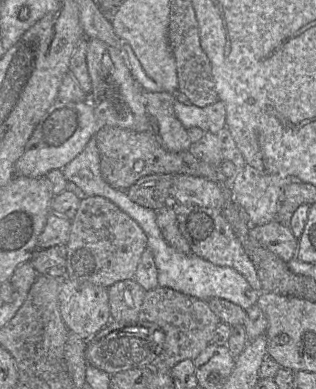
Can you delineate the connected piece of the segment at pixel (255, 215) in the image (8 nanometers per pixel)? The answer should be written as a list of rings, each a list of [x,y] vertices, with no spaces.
[[[246,164],[232,179],[232,193],[250,224],[264,225],[276,218],[280,196],[291,182],[299,181],[261,174]]]

